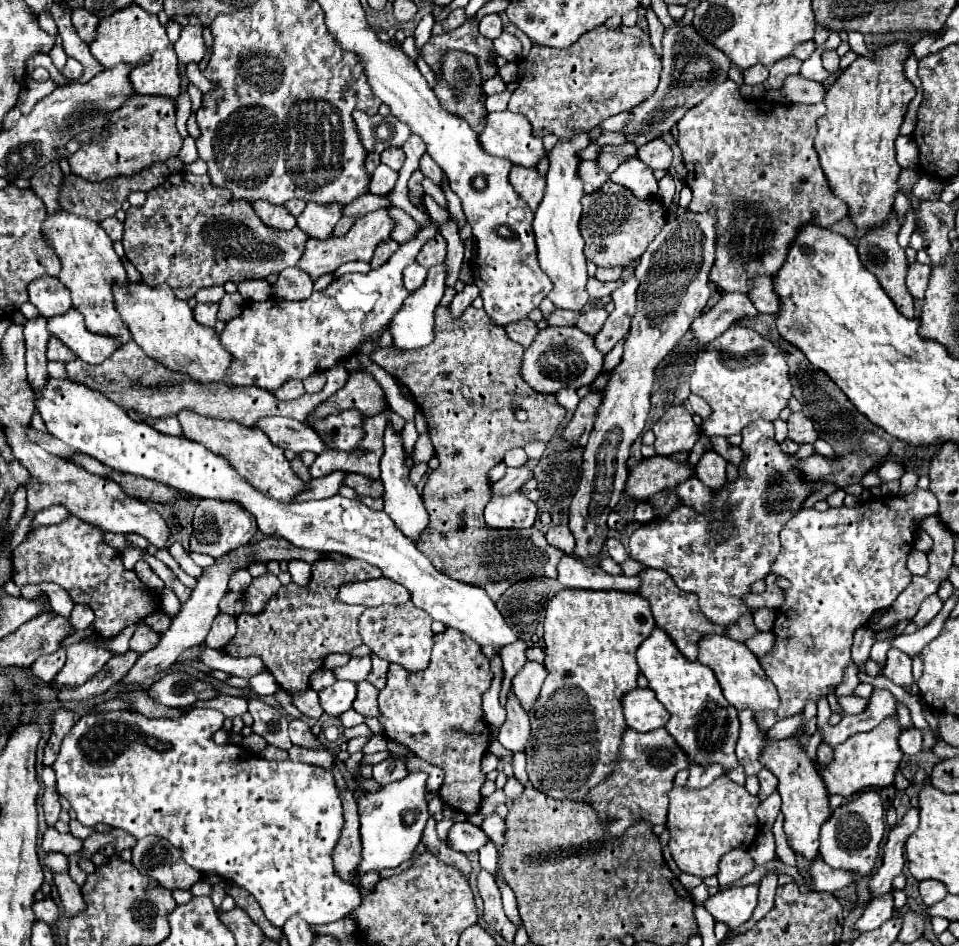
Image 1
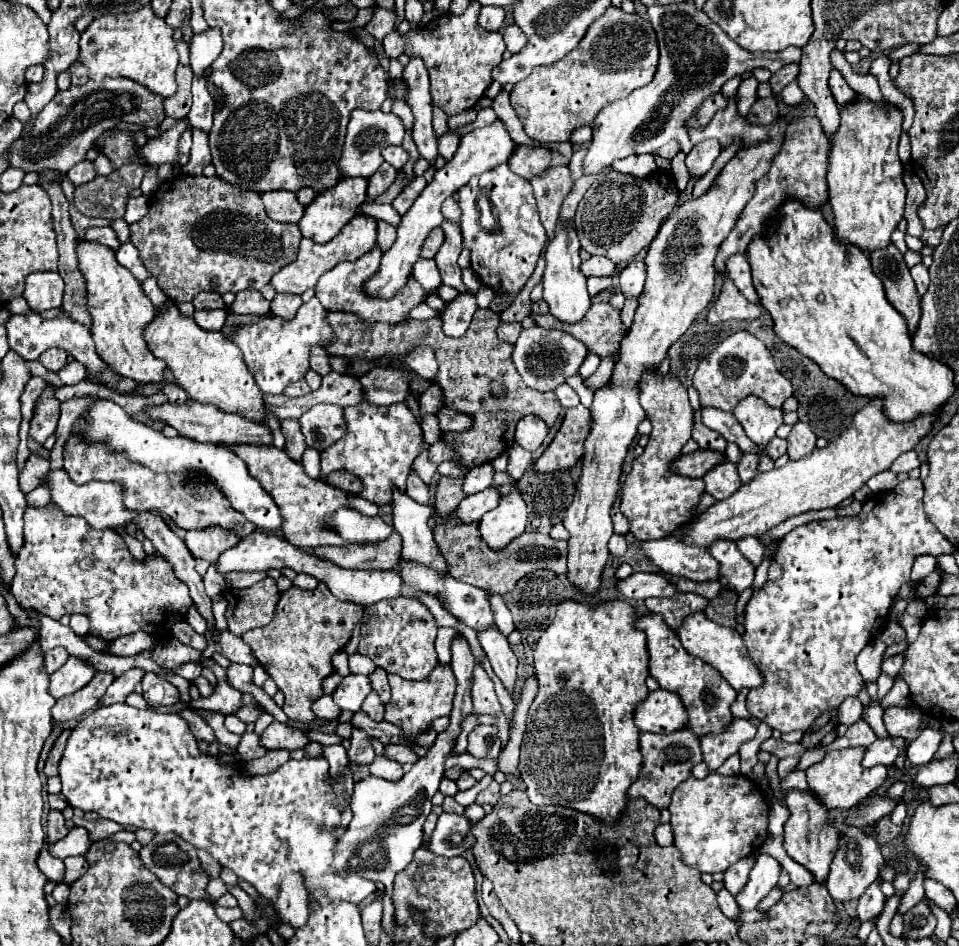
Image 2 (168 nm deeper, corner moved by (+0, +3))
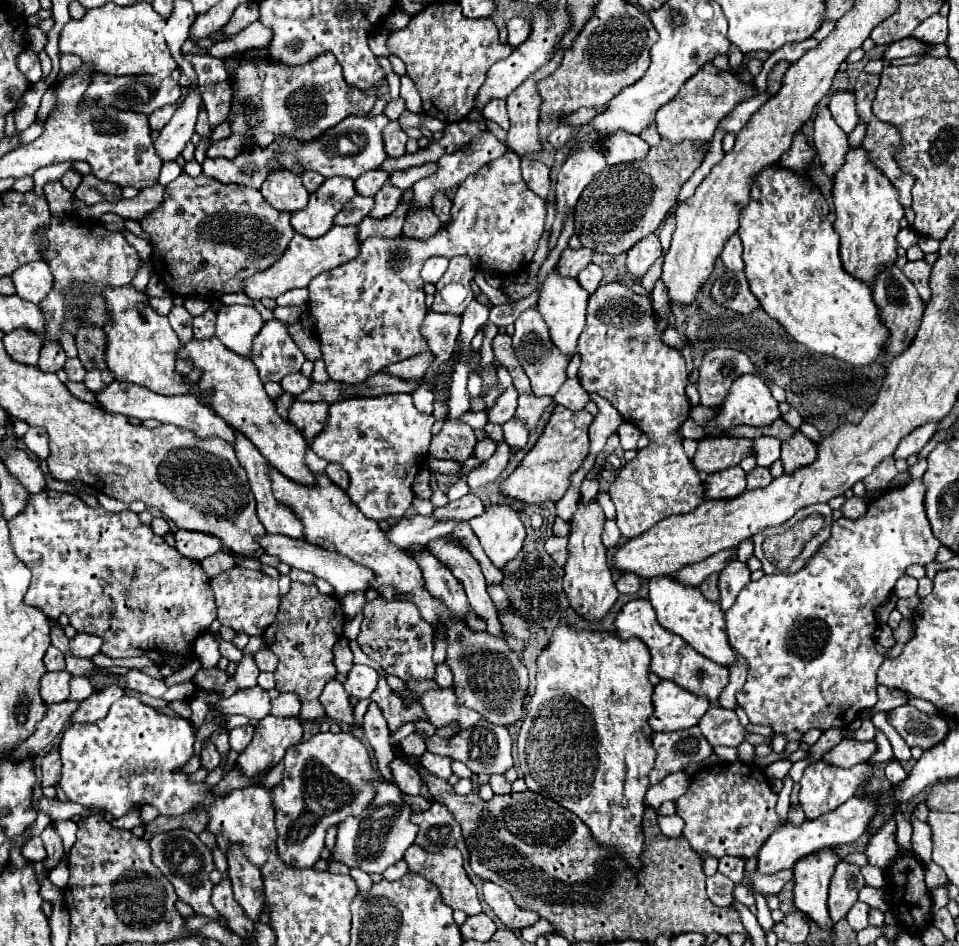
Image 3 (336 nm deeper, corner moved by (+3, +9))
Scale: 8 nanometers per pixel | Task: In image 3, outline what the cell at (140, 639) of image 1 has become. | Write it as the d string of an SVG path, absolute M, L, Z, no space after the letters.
M75 634L75 638L71 638L71 654L81 656L81 658L93 658L95 654L101 652L103 640L97 636L89 636L89 634Z

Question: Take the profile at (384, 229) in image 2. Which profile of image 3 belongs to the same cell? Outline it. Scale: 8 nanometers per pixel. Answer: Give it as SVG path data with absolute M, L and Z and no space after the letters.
M385 182L383 188L375 196L375 208L371 210L369 218L387 218L397 208L401 194L403 192L399 188L395 188L389 182Z

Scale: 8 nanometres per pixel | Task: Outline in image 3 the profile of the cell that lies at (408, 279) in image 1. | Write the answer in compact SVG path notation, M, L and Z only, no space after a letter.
M431 256L431 258L427 258L425 264L423 264L423 270L421 270L423 282L437 284L437 280L445 274L447 264L449 264L449 260L445 256Z

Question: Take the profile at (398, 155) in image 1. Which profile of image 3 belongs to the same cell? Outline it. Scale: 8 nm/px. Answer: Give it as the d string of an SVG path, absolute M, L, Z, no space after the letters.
M389 122L383 130L383 142L385 142L385 152L389 158L399 158L405 154L405 144L407 144L407 134L401 130L399 122Z

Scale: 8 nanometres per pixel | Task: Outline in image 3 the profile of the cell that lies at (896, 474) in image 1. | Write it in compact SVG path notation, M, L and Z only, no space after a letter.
M929 422L927 426L921 426L919 430L911 432L909 436L905 436L901 442L899 442L899 448L895 450L893 458L895 460L901 460L901 458L909 458L913 454L919 454L923 450L923 446L931 440L931 436L935 434L935 428L937 424L935 422Z

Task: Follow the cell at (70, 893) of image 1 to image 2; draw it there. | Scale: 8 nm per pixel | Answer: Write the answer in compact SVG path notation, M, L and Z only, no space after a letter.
M42 848L38 854L38 868L42 870L42 874L54 882L62 882L64 876L64 862L60 858L54 858L48 848Z

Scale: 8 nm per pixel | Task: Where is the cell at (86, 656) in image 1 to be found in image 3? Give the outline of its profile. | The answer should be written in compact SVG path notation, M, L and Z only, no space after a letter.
M67 670L45 672L43 678L41 678L41 694L43 694L43 700L47 704L67 700L69 694L71 694L71 680L73 680L73 674L67 672Z

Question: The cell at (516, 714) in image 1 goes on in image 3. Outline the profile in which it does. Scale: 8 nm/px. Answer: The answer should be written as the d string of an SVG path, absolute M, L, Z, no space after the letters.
M451 536L437 538L435 542L429 542L429 546L431 552L435 552L437 558L441 558L441 562L445 562L453 572L453 576L463 584L473 612L487 624L485 628L487 634L495 634L497 638L503 638L499 614L493 600L487 594L485 578L477 560L467 550L459 548L457 542L451 542Z

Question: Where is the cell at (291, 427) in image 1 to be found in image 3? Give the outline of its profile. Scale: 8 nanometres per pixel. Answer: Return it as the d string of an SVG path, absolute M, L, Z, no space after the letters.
M111 382L111 386L103 388L97 392L97 400L101 402L105 412L117 412L117 414L125 414L125 416L133 416L137 420L147 420L147 418L155 418L161 424L175 424L179 428L191 430L195 432L197 438L207 438L207 436L217 436L223 438L225 442L233 444L235 442L235 430L221 418L217 416L211 408L203 406L199 402L197 396L193 394L177 394L177 396L163 396L163 394L155 394L143 386L137 384L127 384L127 382Z

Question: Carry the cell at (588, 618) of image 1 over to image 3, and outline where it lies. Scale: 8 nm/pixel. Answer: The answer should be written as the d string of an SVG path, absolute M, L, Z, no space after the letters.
M561 624L553 630L549 644L537 658L535 694L527 704L527 714L517 738L519 768L527 788L579 814L601 846L619 850L637 870L641 868L639 854L643 850L641 818L645 792L649 790L647 776L655 760L651 746L653 730L647 722L651 716L651 692L649 650L639 638L623 642L615 632L593 632Z

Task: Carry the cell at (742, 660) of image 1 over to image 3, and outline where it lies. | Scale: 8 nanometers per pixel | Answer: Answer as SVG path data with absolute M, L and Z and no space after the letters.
M655 576L649 580L649 602L653 604L653 608L657 612L657 622L665 630L687 640L689 646L693 646L699 654L707 656L709 660L713 660L721 666L731 666L731 662L735 662L737 656L729 644L727 632L725 632L727 630L725 614L723 614L719 602L705 600L697 588L681 586L677 580L673 580L669 576Z

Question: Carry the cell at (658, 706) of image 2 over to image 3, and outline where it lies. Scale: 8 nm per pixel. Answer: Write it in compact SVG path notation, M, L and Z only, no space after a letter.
M661 680L653 690L653 714L649 726L655 732L675 732L695 726L709 710L709 700L693 696L675 682Z

